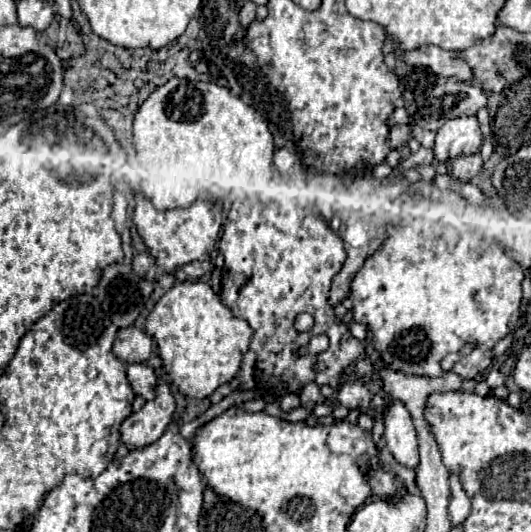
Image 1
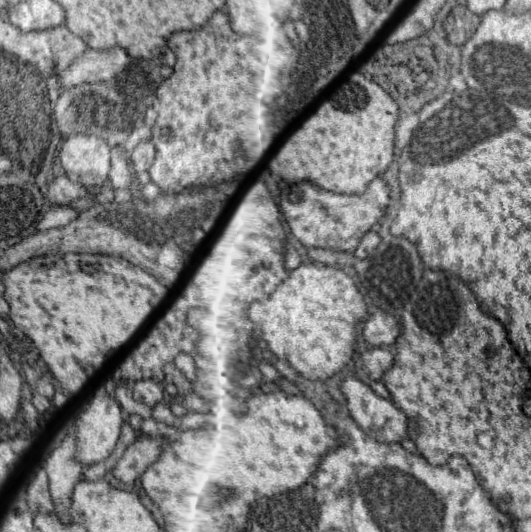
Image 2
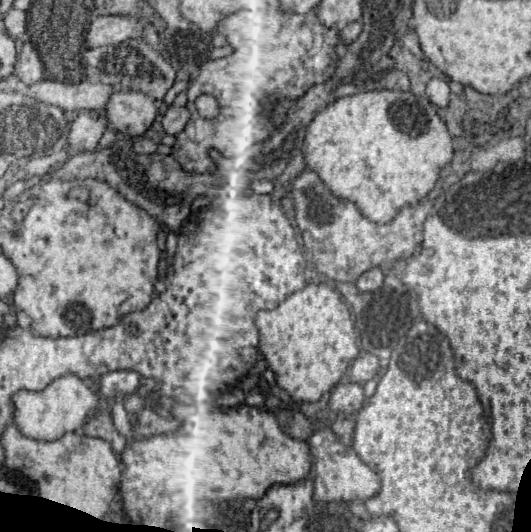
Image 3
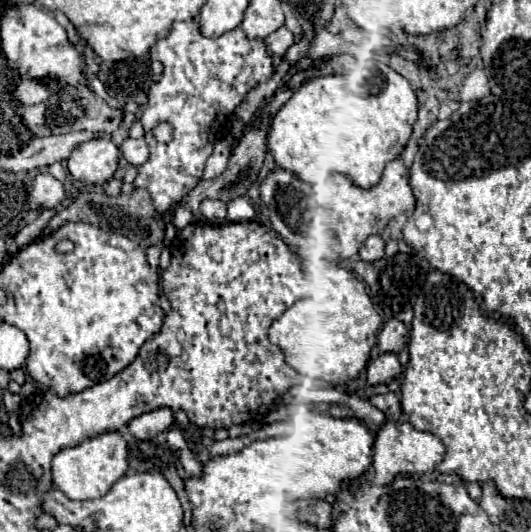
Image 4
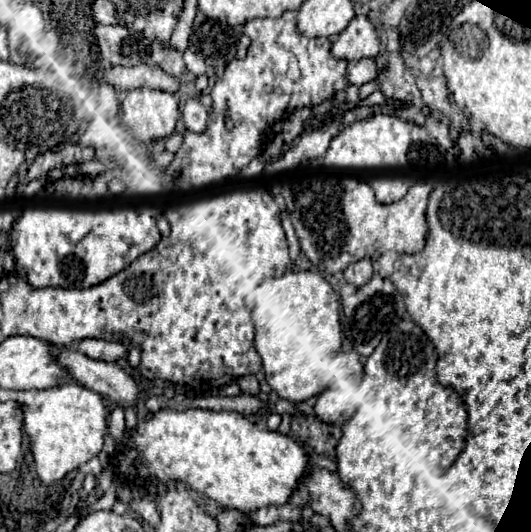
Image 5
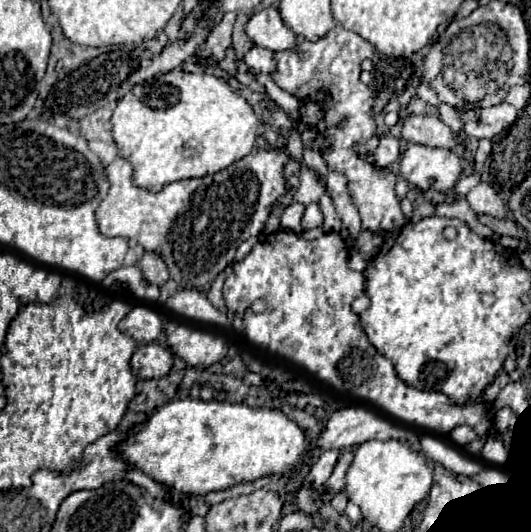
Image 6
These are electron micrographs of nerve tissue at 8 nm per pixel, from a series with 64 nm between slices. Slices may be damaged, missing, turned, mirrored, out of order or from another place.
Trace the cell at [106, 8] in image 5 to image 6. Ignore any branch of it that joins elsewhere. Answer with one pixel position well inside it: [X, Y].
[519, 95]

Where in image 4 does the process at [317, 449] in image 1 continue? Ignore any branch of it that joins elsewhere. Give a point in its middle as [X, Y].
[302, 457]

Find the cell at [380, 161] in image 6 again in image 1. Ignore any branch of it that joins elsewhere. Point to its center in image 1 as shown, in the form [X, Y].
[398, 135]

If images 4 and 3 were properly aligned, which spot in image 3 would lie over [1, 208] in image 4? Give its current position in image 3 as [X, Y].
[31, 138]

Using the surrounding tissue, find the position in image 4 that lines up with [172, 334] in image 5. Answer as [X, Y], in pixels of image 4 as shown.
[206, 385]

